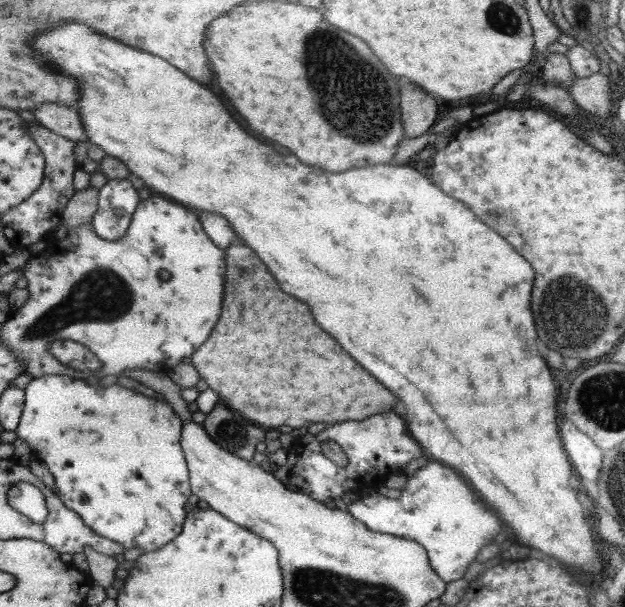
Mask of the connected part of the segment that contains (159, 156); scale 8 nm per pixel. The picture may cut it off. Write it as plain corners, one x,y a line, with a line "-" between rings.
69,24
69,26
59,26
59,28
53,28
53,32
45,32
45,36
41,34
35,42
33,42
33,48
37,50
37,54
47,62
47,64
51,64
55,70
59,70
61,74
71,74
71,76
75,76
79,82
81,82
81,100
79,100
79,116
81,116
81,123
83,123
84,131
86,134
86,142
90,144
96,144
101,148
101,150
105,151
106,155
115,157
119,159
125,166
130,170
131,174
135,175
137,178
141,179
147,187
154,194
159,194
163,197
167,196
169,200
175,200
175,202
179,202
179,204
187,207
188,209
193,209
195,212
205,211
205,212
212,212
220,214
224,216
224,219
227,220
228,224
231,225
232,231
235,235
238,236
240,244
245,242
247,248
251,248
253,252
255,252
255,256
262,260
264,266
267,268
267,272
271,272
271,274
275,274
275,280
277,280
277,284
281,286
281,290
283,292
287,292
287,294
291,294
291,296
295,296
295,298
299,298
299,300
303,300
311,310
313,310
313,316
315,316
315,320
317,320
317,324
325,330
325,332
329,332
343,348
345,348
345,352
355,360
355,362
359,362
371,376
375,376
385,388
389,388
405,406
407,406
407,414
405,414
405,422
407,422
407,426
409,426
409,432
411,432
411,436
421,444
421,448
425,450
425,452
429,452
437,462
441,462
441,464
447,464
447,466
451,466
453,470
457,470
477,492
479,492
479,498
481,500
485,500
497,514
499,514
499,518
501,518
501,522
503,522
504,528
511,528
515,534
517,534
517,538
525,544
525,546
531,546
531,548
535,548
535,550
541,550
541,552
545,552
545,554
549,554
549,556
553,556
553,558
557,558
559,562
563,562
563,564
567,564
567,566
573,566
573,568
577,568
577,570
581,570
583,574
589,574
589,576
595,576
595,574
599,574
601,572
601,568
603,568
603,557
601,557
601,552
597,552
599,548
595,546
595,540
593,540
593,532
591,532
591,526
587,524
587,520
585,520
585,514
583,514
583,506
581,506
581,502
579,502
579,498
577,498
577,490
569,484
569,478
571,478
571,474
573,474
573,468
571,468
571,464
569,464
569,458
567,458
567,454
565,454
565,450
563,450
563,444
561,444
561,440
559,440
559,426
557,426
557,388
555,388
555,384
553,384
553,376
551,376
551,372
549,372
549,368
547,368
547,364
545,364
545,360
539,356
539,352
537,352
537,348
535,348
535,340
533,340
533,312
531,312
531,288
533,288
533,268
531,268
531,264
523,258
523,256
519,256
509,244
507,244
507,240
503,240
497,232
493,232
489,226
485,226
481,220
477,220
475,218
475,214
469,210
469,208
465,208
465,204
461,204
459,200
455,200
455,198
451,198
451,196
447,196
445,192
441,192
435,183
431,182
431,179
427,176
423,176
421,172
417,172
415,168
407,168
407,166
391,166
391,164
377,164
377,166
369,166
369,168
353,168
353,170
347,170
347,172
341,172
341,174
331,174
331,172
325,172
325,170
321,170
321,168
311,168
311,166
305,166
305,164
301,164
295,156
285,156
285,154
279,154
279,152
275,152
273,148
269,148
269,146
265,146
265,144
261,144
257,138
253,138
251,134
247,134
239,124
237,124
237,120
227,112
227,108
221,104
221,100
211,92
211,90
207,90
207,88
203,88
201,84
197,84
195,80
191,80
190,76
187,76
187,73
181,72
175,66
171,66
169,62
165,62
165,60
161,60
159,56
151,56
151,54
147,54
147,52
141,52
141,50
135,50
135,48
129,48
129,46
125,46
125,44
121,44
121,42
115,42
115,40
111,40
111,38
107,38
107,36
101,36
101,34
97,34
97,32
93,32
91,28
87,28
85,24

